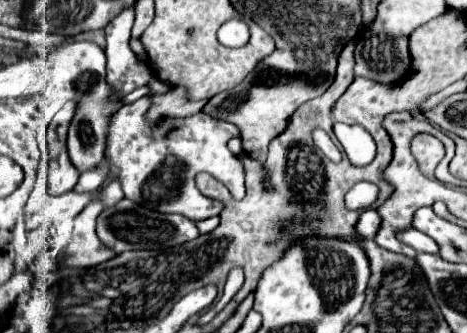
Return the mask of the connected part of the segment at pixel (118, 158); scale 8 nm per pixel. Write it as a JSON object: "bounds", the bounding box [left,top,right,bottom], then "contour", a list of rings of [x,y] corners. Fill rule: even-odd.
{"bounds":[105,97,243,221],"contour":[[[143,97],[131,105],[123,105],[109,117],[109,139],[105,139],[105,159],[109,159],[109,163],[117,169],[127,199],[133,199],[135,203],[155,211],[179,213],[195,221],[219,215],[221,203],[203,197],[195,187],[195,175],[199,171],[207,171],[217,181],[221,181],[229,189],[233,199],[243,199],[243,165],[227,149],[227,141],[239,135],[235,125],[213,119],[203,113],[183,119],[165,117],[147,123],[143,117],[147,107],[149,101]],[[167,151],[169,155],[165,155]]]}

